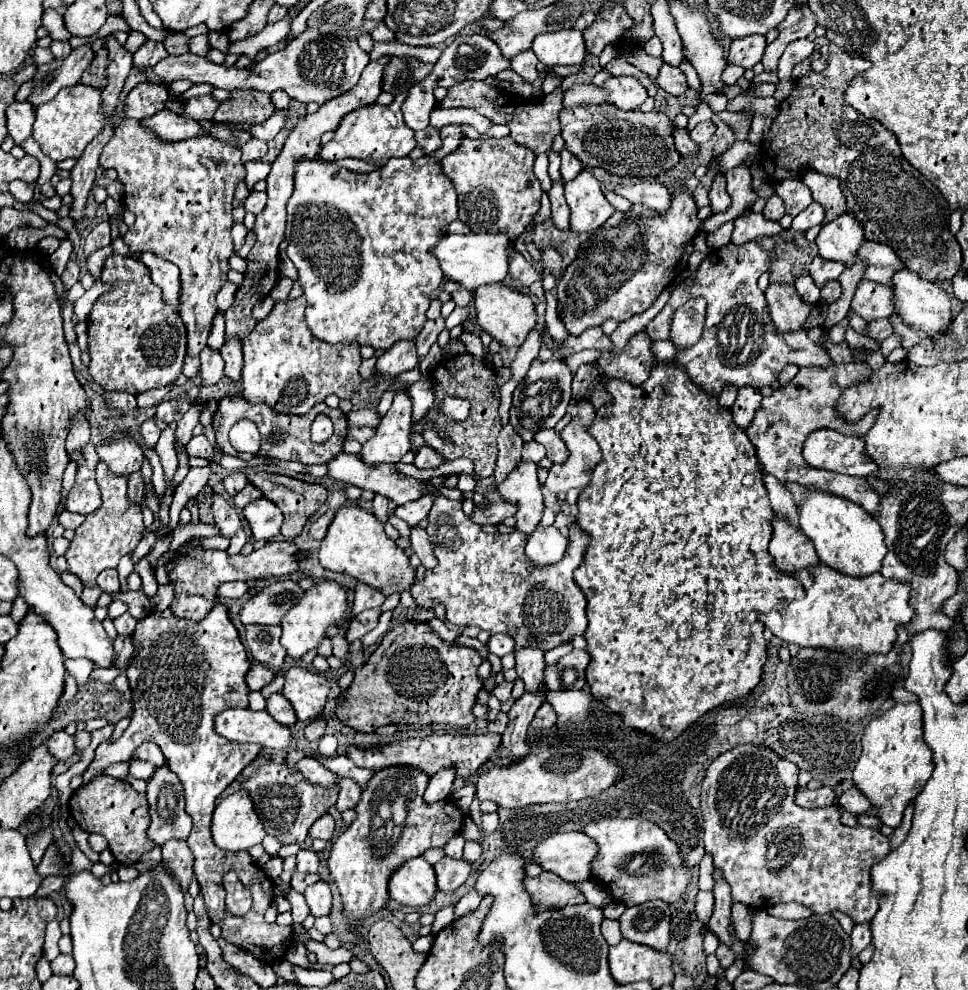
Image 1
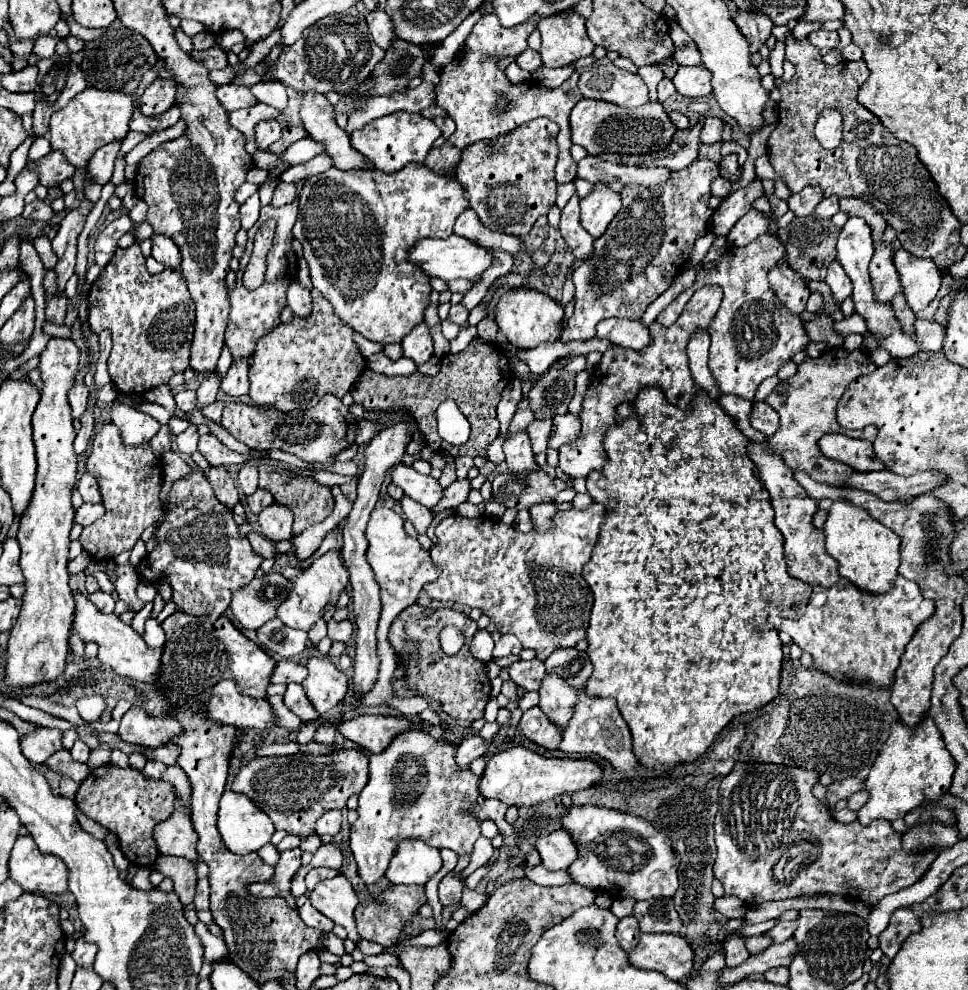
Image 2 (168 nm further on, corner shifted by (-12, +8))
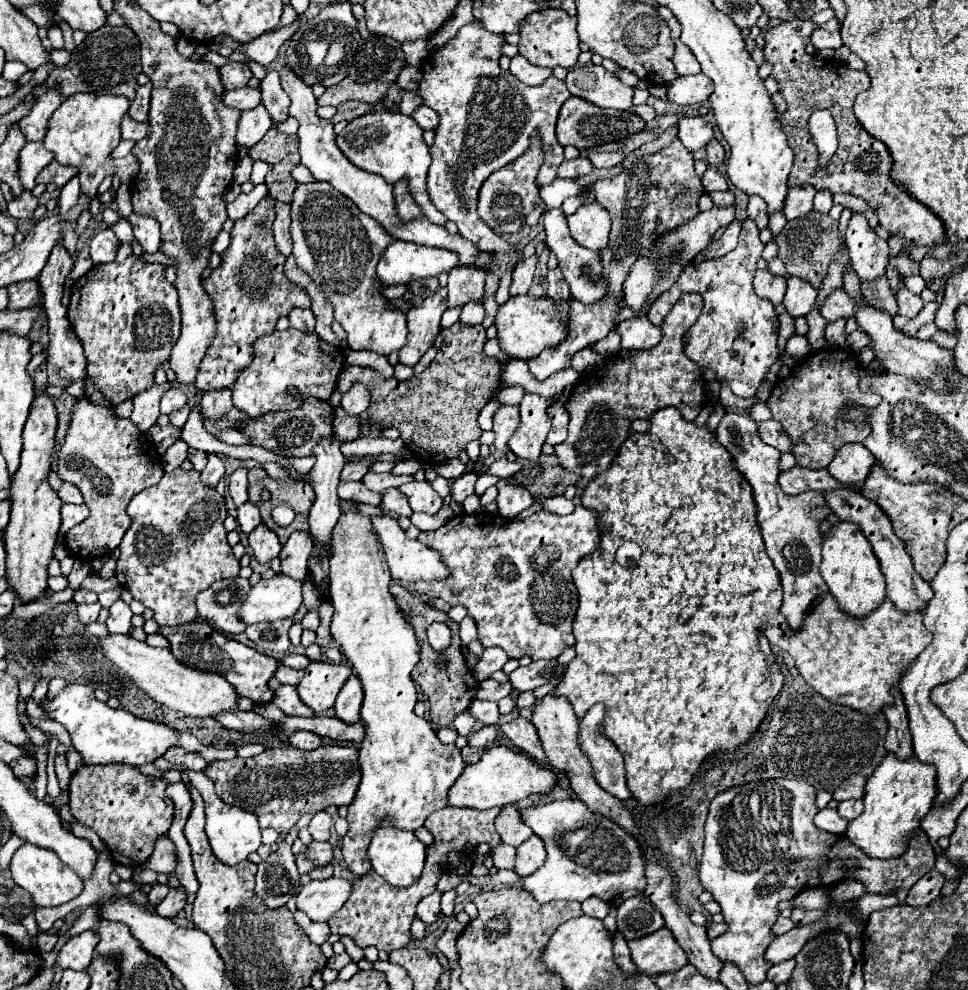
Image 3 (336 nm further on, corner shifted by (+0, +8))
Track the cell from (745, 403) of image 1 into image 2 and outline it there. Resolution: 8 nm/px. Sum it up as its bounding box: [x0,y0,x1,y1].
[751,402,779,436]

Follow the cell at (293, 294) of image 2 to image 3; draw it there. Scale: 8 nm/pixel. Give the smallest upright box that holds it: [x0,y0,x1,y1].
[289,308,315,332]

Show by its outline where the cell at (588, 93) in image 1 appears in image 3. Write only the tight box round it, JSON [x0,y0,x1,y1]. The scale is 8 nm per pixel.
[565,64,648,110]

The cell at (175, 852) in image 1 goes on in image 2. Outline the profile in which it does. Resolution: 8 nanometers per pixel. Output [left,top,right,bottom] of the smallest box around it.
[155,856,197,906]

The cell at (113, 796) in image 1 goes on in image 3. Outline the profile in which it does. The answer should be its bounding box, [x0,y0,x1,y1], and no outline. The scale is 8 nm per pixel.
[69,764,173,868]

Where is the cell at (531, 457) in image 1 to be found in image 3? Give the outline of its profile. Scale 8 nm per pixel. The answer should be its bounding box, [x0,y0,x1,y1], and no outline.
[509,394,551,460]

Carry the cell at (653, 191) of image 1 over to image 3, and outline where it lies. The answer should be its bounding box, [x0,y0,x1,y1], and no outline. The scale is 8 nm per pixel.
[557,156,595,178]

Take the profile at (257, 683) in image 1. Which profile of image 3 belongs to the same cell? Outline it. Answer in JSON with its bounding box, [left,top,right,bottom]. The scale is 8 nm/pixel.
[275,664,303,686]

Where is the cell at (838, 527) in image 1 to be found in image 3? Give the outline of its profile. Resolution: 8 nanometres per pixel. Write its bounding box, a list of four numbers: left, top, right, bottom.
[819,522,885,616]

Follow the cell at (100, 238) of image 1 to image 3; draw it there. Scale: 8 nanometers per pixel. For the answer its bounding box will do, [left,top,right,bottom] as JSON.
[89,228,119,264]

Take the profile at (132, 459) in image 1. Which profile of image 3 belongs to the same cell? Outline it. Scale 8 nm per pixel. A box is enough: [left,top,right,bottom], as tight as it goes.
[131,384,169,432]

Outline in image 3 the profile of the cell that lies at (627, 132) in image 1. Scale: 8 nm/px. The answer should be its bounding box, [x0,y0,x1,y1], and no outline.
[557,98,645,150]

